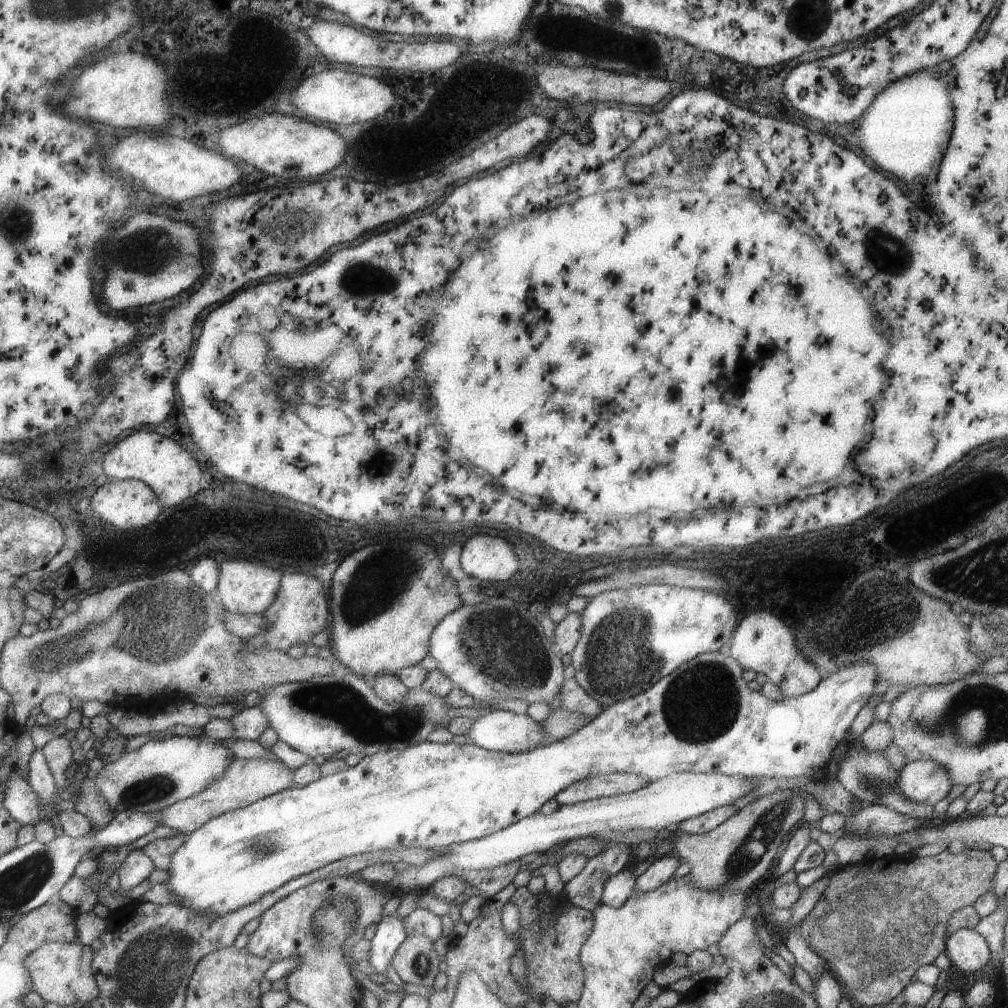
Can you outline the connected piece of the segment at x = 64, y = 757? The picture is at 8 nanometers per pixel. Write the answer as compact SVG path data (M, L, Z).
M61 735L46 742L40 749L54 778L56 788L62 791L66 788L65 770L69 768L76 756L69 747L69 743L70 741Z

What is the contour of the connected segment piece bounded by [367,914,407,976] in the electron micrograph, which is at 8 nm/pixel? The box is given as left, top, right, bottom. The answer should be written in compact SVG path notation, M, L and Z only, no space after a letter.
M387 914L377 924L373 938L369 940L369 958L367 962L374 968L375 974L385 976L386 969L391 965L391 958L407 934L403 930L403 919L395 914Z

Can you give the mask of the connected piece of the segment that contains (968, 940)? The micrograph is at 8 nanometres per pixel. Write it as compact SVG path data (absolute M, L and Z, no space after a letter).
M974 929L955 930L946 936L945 944L950 963L965 975L981 970L991 958L985 940Z

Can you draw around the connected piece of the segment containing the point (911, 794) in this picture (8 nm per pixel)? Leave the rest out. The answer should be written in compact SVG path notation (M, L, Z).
M933 760L908 761L897 772L897 792L901 792L907 800L911 800L915 804L931 805L933 807L947 796L951 787L951 780L949 780L947 772Z

